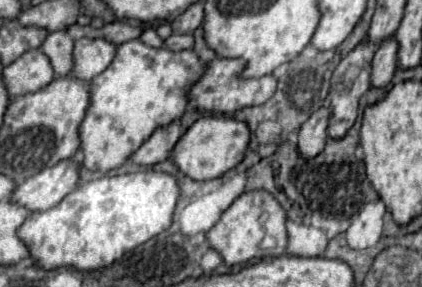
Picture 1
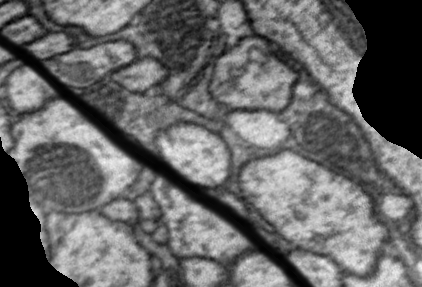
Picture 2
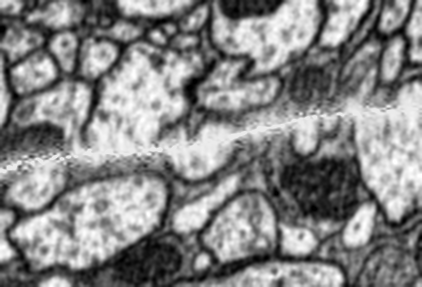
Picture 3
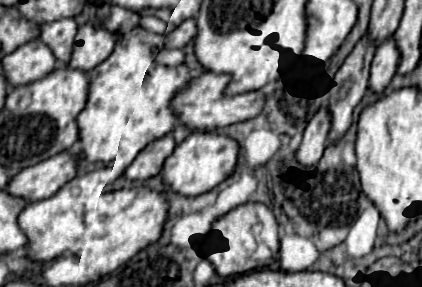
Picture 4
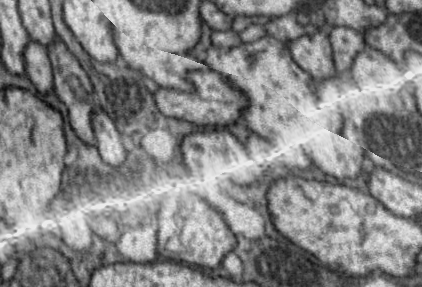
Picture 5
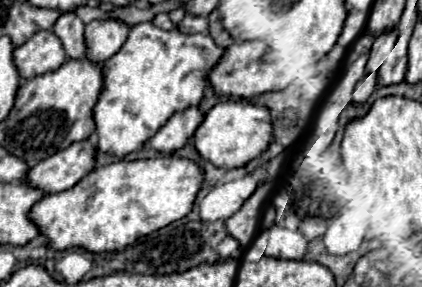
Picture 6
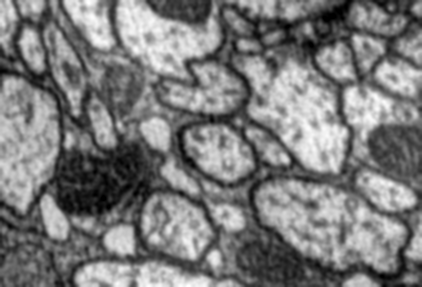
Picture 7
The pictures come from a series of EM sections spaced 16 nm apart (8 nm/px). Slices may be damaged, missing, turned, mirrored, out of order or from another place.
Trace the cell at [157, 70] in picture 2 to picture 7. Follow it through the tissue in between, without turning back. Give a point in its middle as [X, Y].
[101, 122]

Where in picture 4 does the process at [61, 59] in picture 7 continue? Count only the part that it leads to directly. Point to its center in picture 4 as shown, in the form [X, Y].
[348, 85]

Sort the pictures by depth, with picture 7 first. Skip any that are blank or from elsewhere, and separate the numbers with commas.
7, 4, 5, 3, 1, 6, 2

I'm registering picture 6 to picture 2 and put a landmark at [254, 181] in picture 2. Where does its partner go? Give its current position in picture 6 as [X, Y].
[183, 172]

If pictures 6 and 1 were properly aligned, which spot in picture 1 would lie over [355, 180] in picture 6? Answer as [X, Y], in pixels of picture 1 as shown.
[371, 161]

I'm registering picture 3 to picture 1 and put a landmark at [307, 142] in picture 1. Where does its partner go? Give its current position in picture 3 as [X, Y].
[300, 141]

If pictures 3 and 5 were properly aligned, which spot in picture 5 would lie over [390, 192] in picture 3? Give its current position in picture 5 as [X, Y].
[29, 204]

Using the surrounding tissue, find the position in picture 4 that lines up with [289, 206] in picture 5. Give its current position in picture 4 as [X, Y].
[147, 214]

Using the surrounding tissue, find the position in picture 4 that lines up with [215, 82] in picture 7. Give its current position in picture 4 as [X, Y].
[201, 95]

